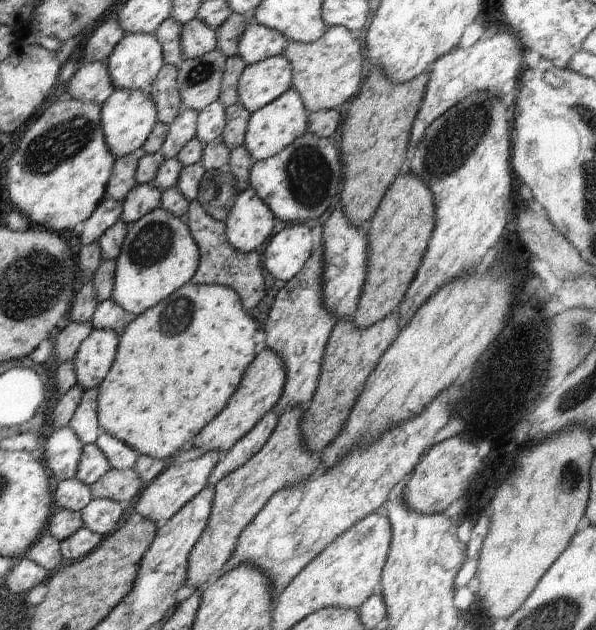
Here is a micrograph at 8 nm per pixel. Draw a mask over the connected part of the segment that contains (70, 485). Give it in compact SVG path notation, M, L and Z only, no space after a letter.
M67 479L54 483L53 505L55 510L69 509L72 511L82 511L89 502L93 500L90 485L83 484L79 479Z

